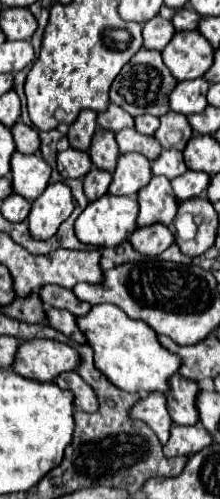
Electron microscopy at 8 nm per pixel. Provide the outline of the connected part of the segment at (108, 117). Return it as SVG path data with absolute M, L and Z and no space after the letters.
M111 103L107 107L107 111L97 115L97 125L107 129L107 131L117 133L117 131L121 131L125 127L133 127L133 117L127 111L123 111L121 107L117 107L115 103Z

